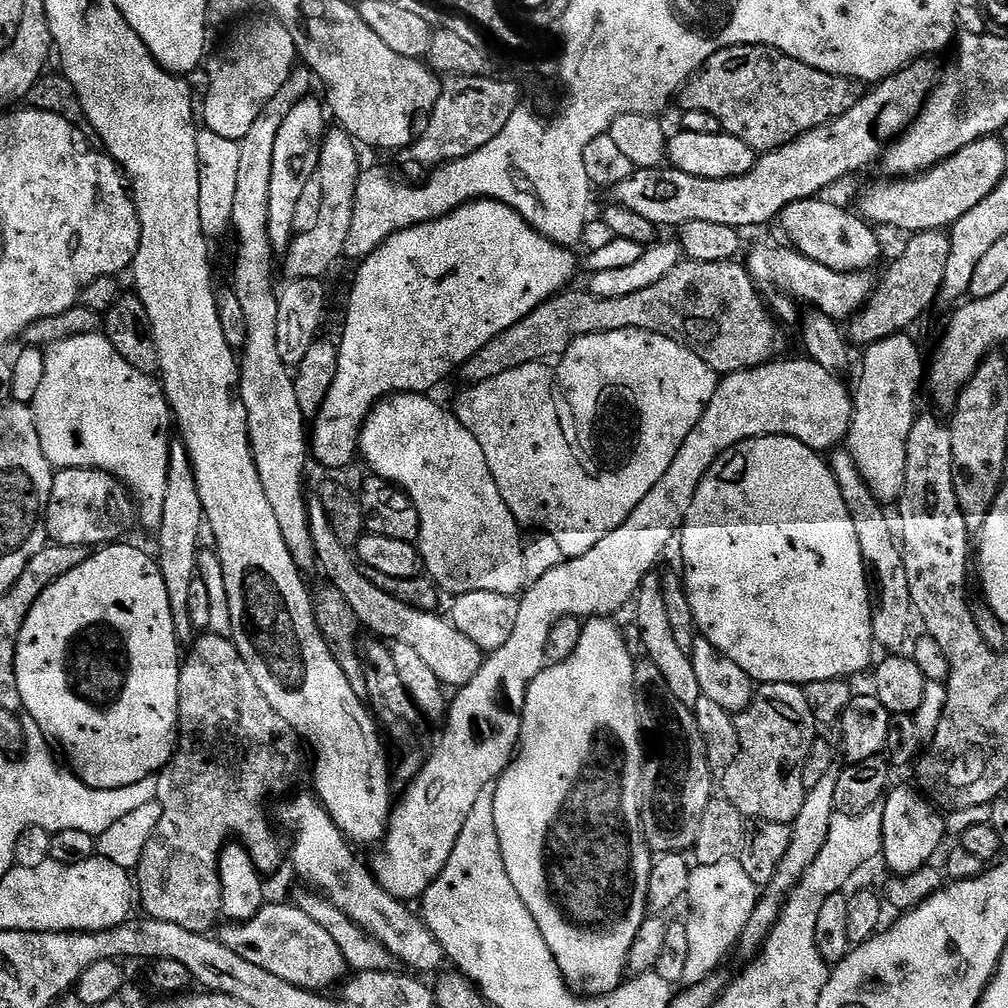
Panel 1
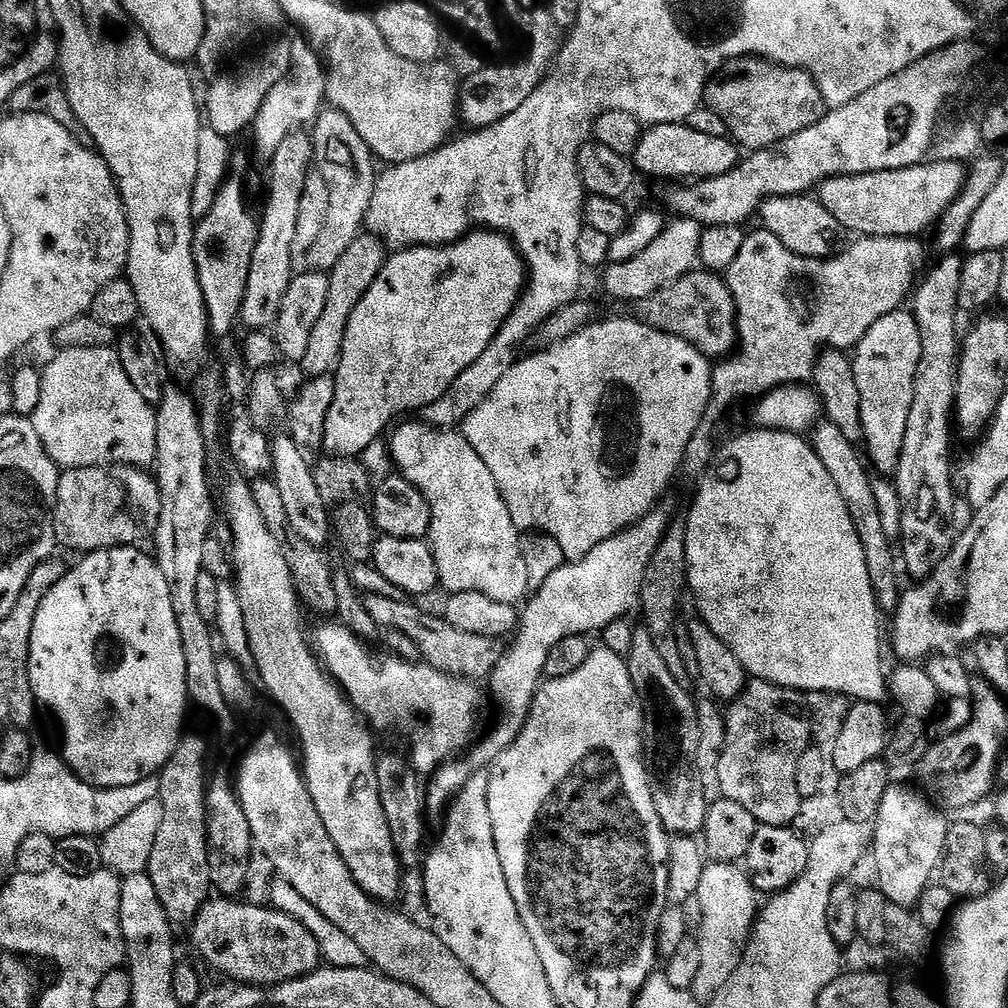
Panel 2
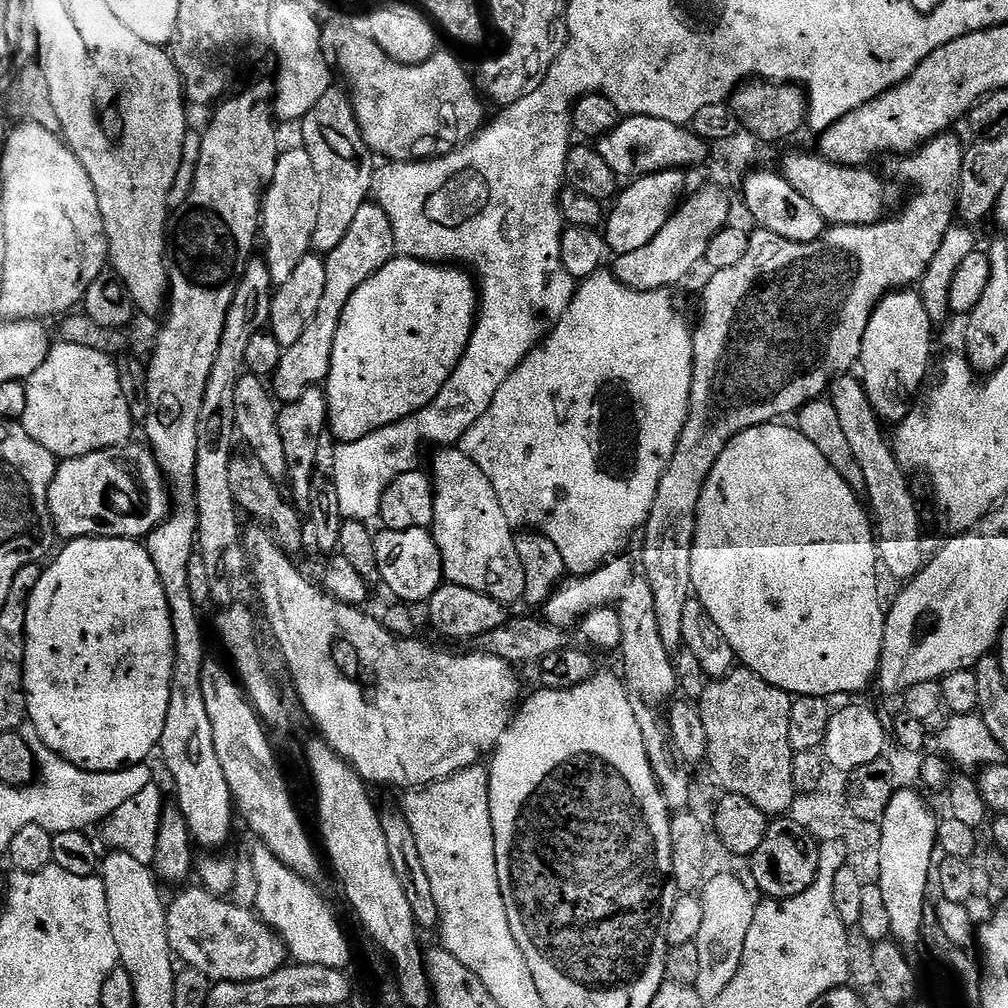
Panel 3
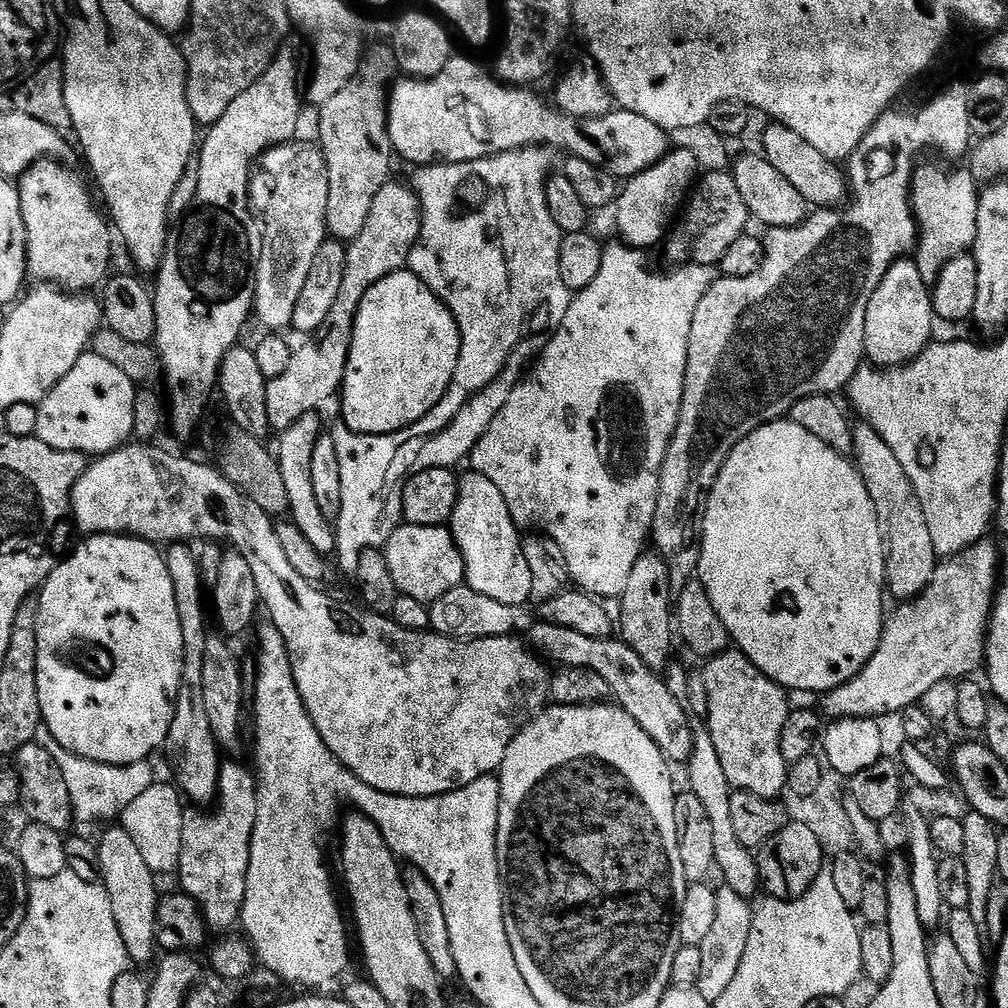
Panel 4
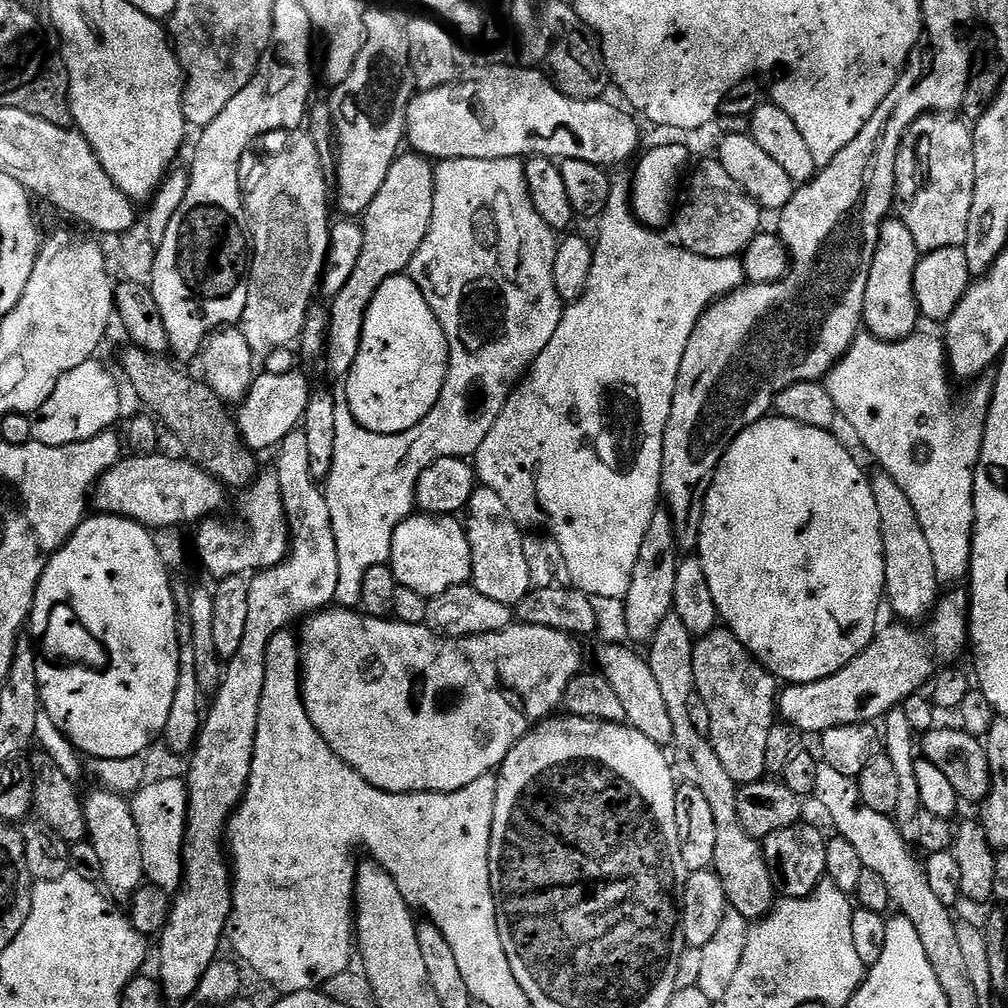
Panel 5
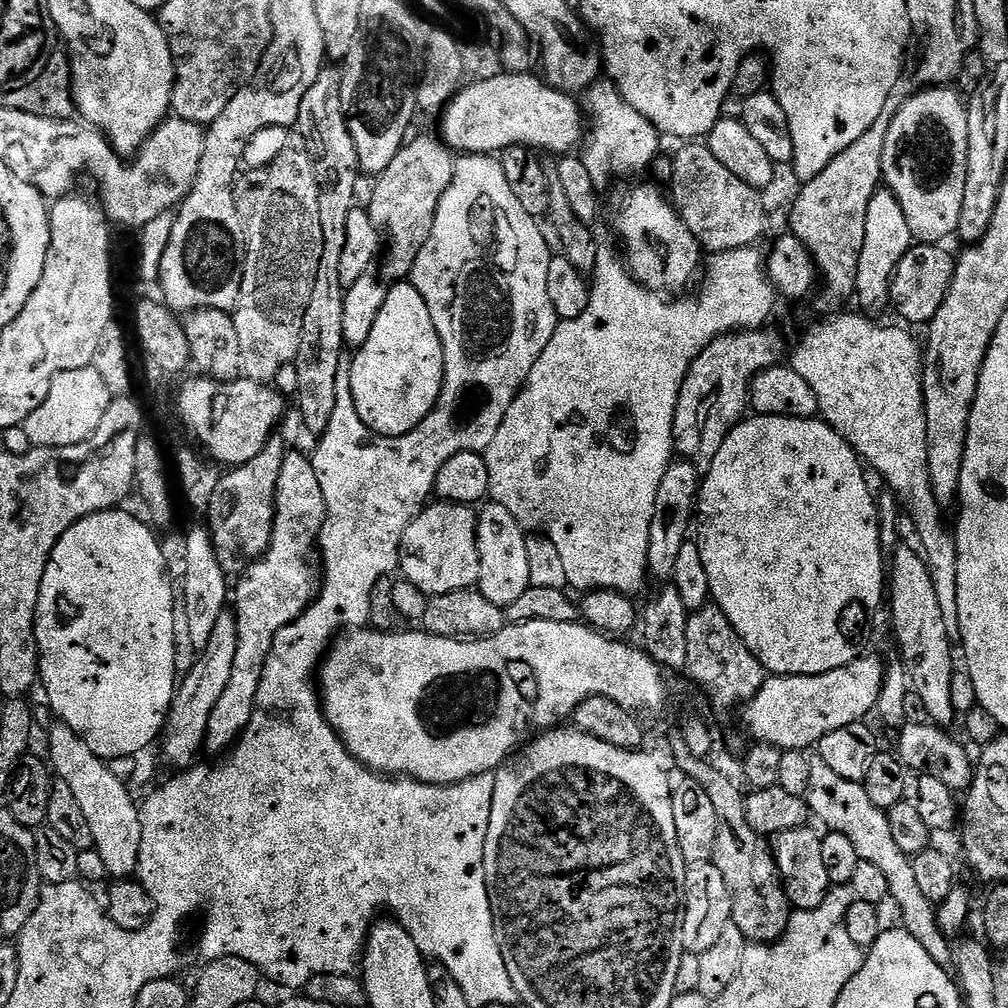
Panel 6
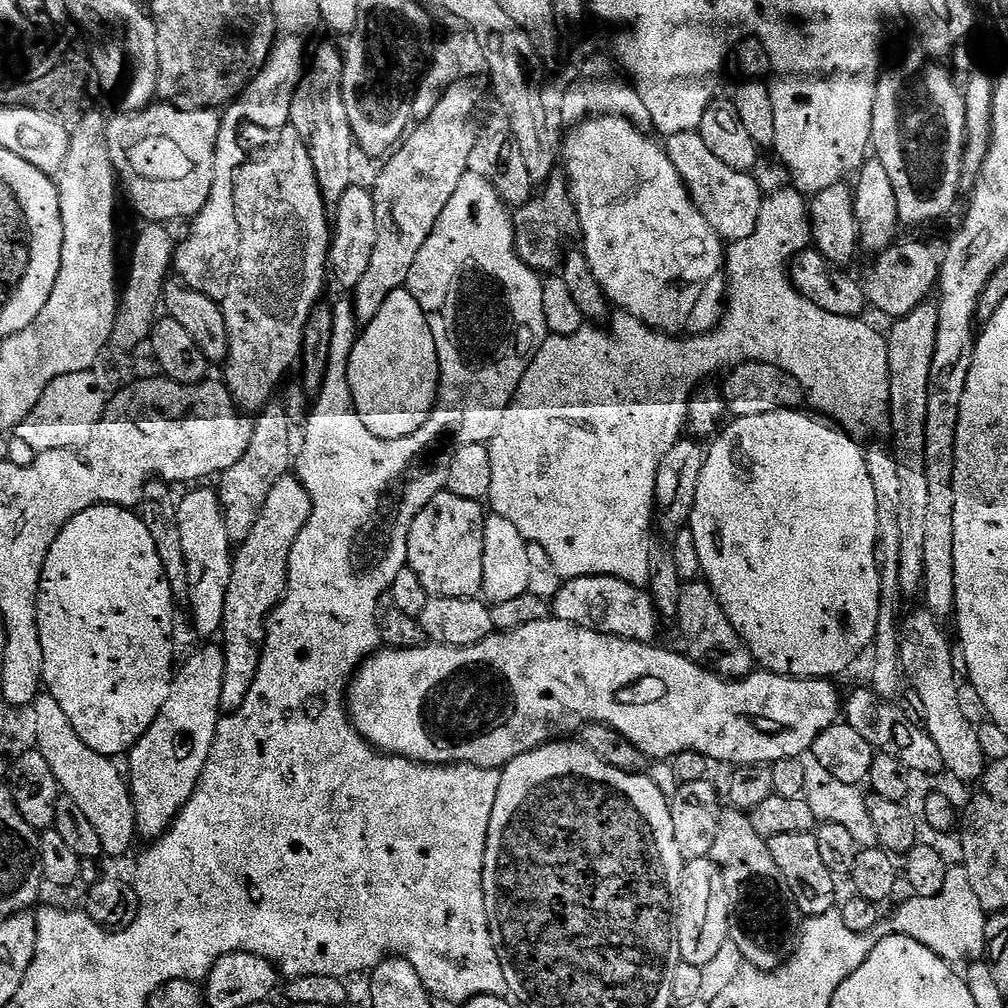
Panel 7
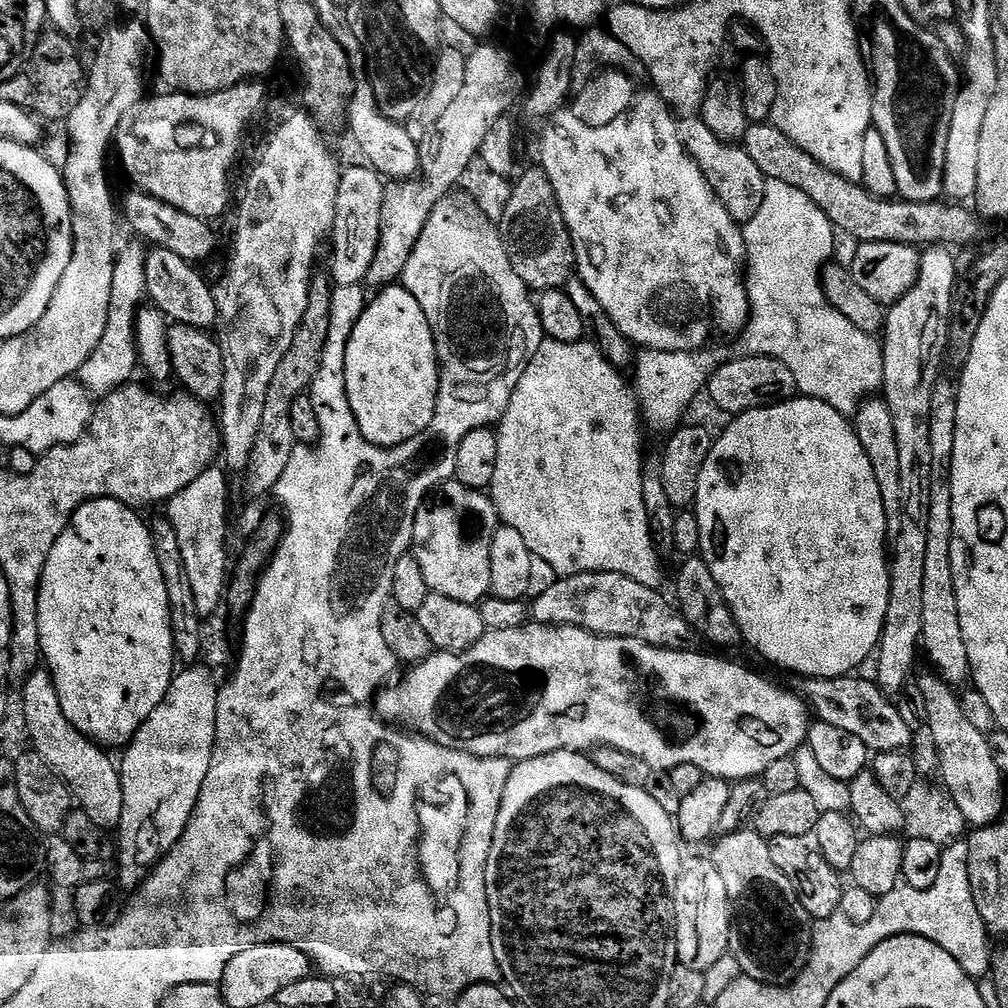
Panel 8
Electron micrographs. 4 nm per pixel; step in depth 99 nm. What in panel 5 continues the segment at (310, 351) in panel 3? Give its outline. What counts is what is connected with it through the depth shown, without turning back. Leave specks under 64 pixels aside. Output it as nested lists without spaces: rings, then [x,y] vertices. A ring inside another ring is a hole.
[[[401,154],[390,166],[390,174],[386,174],[382,190],[374,194],[374,202],[370,202],[370,206],[364,211],[364,237],[358,266],[354,266],[350,282],[342,286],[338,295],[331,297],[328,308],[326,361],[328,360],[329,370],[339,378],[347,377],[354,366],[354,358],[358,358],[366,314],[374,294],[378,294],[378,286],[382,286],[386,278],[401,275],[411,265],[414,254],[418,254],[418,246],[422,246],[430,230],[434,214],[435,177],[433,161],[427,156]],[[264,370],[257,375],[251,390],[248,391],[248,396],[238,408],[238,411],[240,411],[240,416],[238,415],[240,433],[243,436],[244,444],[252,452],[262,454],[267,448],[269,450],[275,449],[290,433],[297,431],[301,427],[308,409],[308,398],[314,391],[313,385],[308,385],[308,380],[303,376],[302,372],[297,370],[290,374],[270,374]]]

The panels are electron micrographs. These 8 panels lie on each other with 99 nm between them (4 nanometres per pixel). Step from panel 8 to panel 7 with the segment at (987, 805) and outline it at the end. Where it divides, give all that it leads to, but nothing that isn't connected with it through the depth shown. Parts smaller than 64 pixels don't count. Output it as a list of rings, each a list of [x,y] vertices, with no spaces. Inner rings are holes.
[[[921,610],[907,616],[908,613],[903,617],[900,634],[903,679],[907,687],[918,690],[918,698],[926,710],[924,727],[938,745],[945,769],[967,782],[979,781],[984,775],[986,761],[982,754],[982,746],[978,746],[977,725],[970,723],[958,706],[958,660],[957,657],[956,660],[952,657],[952,644],[931,612]]]

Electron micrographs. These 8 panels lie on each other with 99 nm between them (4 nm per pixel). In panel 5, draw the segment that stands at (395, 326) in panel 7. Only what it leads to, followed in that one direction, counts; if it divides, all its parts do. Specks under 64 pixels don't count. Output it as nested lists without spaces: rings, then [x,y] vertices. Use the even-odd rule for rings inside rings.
[[[411,275],[386,278],[370,302],[362,330],[362,342],[358,346],[358,358],[354,358],[354,366],[343,381],[343,395],[354,418],[366,431],[374,434],[397,436],[409,432],[430,414],[430,410],[434,410],[447,377],[448,339],[422,290],[412,281]]]

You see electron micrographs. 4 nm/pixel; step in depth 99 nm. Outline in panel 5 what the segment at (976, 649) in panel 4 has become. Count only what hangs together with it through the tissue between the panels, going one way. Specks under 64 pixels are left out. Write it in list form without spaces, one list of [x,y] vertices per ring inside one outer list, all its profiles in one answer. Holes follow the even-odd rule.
[[[967,591],[941,595],[927,624],[925,632],[915,632],[912,629],[915,627],[904,622],[896,622],[893,628],[881,627],[870,646],[845,668],[830,674],[830,678],[785,687],[778,696],[779,719],[801,734],[823,734],[838,726],[868,726],[873,723],[871,720],[884,718],[889,711],[917,695],[923,689],[920,687],[935,677],[938,665],[955,665],[959,661],[956,659],[966,652],[970,644]]]

